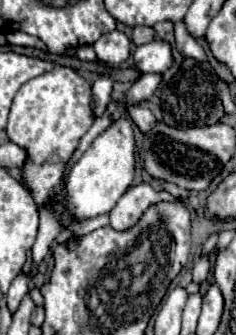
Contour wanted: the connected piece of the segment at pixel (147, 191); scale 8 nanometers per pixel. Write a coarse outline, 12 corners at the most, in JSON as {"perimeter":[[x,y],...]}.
{"perimeter":[[149,184],[131,186],[111,210],[111,228],[129,230],[151,204],[175,202]]}

